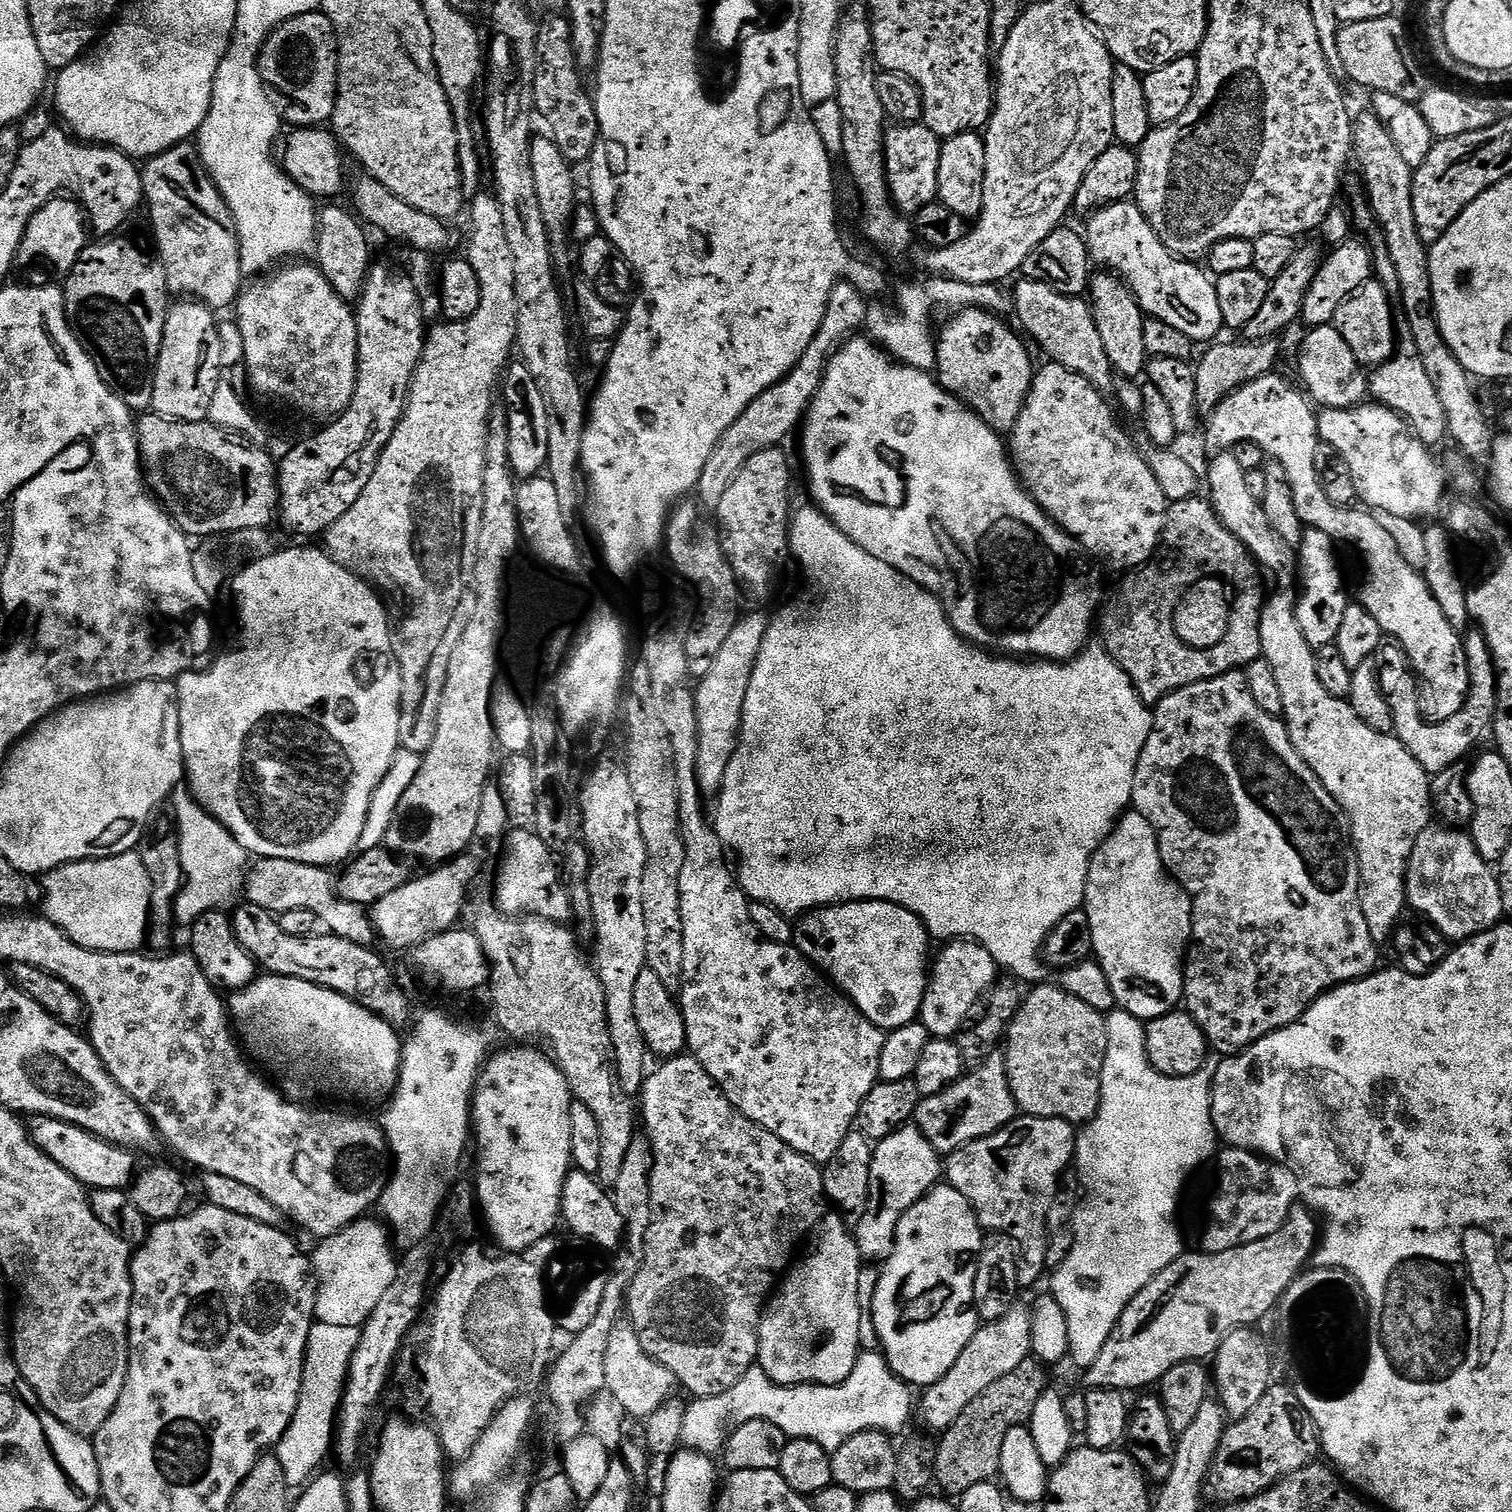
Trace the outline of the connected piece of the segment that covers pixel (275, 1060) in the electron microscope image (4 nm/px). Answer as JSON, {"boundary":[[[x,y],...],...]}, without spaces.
{"boundary":[[[271,974],[261,975],[253,980],[248,987],[233,991],[231,996],[230,1016],[234,1021],[235,1031],[238,1033],[243,1047],[246,1049],[247,1055],[249,1057],[257,1056],[270,1071],[276,1072],[277,1078],[284,1083],[282,1091],[287,1099],[293,1102],[312,1102],[308,1100],[322,1095],[323,1092],[337,1092],[340,1096],[353,1096],[356,1100],[387,1101],[392,1093],[396,1091],[396,1083],[400,1081],[400,1063],[404,1058],[401,1033],[382,1019],[382,1017],[376,1016],[370,1010],[366,1010],[361,1004],[356,1003],[355,1000],[346,998],[334,990],[326,990],[322,986],[314,986],[310,982],[302,982],[298,978],[286,978],[285,976],[274,976]]]}

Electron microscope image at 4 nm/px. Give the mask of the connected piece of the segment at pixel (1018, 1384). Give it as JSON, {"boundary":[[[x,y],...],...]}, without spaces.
{"boundary":[[[1030,1358],[1018,1366],[1011,1374],[1006,1374],[994,1382],[987,1390],[982,1390],[962,1414],[939,1437],[936,1450],[935,1483],[941,1484],[947,1495],[958,1498],[970,1486],[978,1486],[995,1481],[1000,1474],[1002,1462],[1002,1438],[1010,1430],[1027,1425],[1034,1414],[1034,1406],[1050,1388],[1045,1365],[1035,1358]]]}

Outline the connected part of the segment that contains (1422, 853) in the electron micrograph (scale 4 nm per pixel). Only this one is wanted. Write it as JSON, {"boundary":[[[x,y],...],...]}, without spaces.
{"boundary":[[[1429,827],[1416,839],[1408,859],[1408,873],[1404,875],[1404,894],[1409,909],[1421,912],[1423,919],[1442,933],[1449,942],[1463,942],[1471,936],[1496,927],[1502,913],[1495,899],[1483,904],[1476,900],[1475,855],[1463,856],[1452,848],[1452,836],[1443,827]]]}

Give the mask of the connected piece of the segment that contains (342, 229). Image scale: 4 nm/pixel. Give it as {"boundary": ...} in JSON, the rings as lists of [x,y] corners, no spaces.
{"boundary":[[[332,202],[319,209],[314,260],[332,289],[343,300],[356,302],[364,292],[364,284],[374,267],[374,259],[372,260],[372,248],[368,245],[369,233],[365,225],[347,207],[345,208],[339,208],[336,202]]]}

